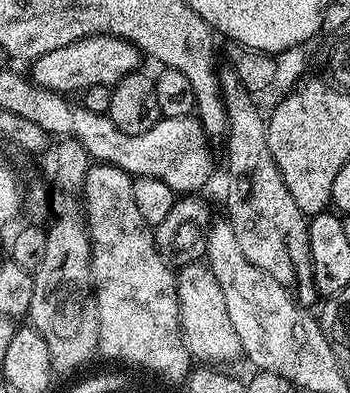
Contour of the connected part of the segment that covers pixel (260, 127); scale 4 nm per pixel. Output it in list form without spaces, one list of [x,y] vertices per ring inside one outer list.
[[[231,67],[219,68],[218,90],[222,92],[222,106],[226,108],[226,123],[228,132],[225,134],[226,169],[230,172],[230,182],[226,185],[226,209],[232,231],[236,235],[236,243],[240,243],[240,251],[260,271],[272,275],[280,287],[284,287],[293,297],[297,305],[310,307],[314,300],[319,300],[320,294],[314,276],[312,275],[312,259],[308,247],[308,217],[296,207],[288,187],[284,187],[284,179],[276,167],[276,159],[272,159],[272,151],[268,151],[266,138],[267,118],[258,110],[255,94],[240,81],[239,75]]]

